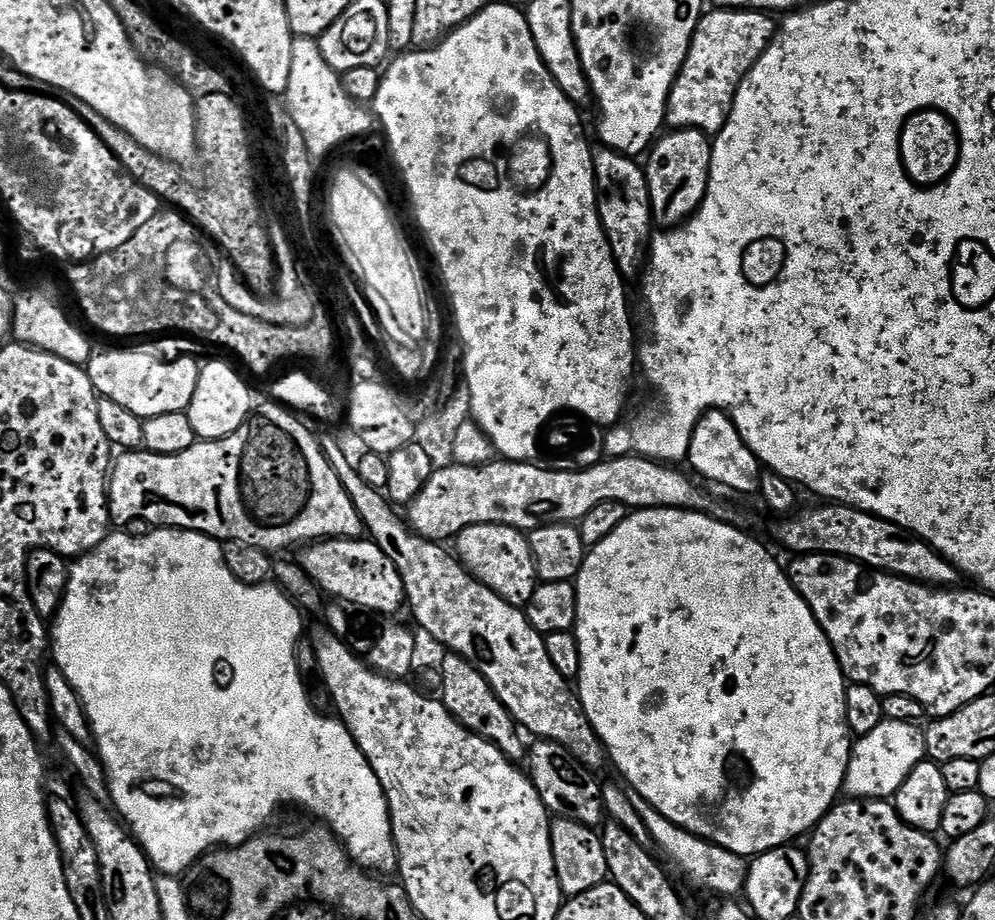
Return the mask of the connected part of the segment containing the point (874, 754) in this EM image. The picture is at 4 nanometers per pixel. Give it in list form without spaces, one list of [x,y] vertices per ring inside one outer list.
[[[885,719],[870,734],[852,745],[843,791],[857,800],[888,800],[895,797],[902,782],[926,759],[924,732],[919,723]]]

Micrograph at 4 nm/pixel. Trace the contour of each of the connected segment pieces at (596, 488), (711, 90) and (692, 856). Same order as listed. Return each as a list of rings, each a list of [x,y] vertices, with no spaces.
[[[635,454],[630,456],[618,456],[615,458],[605,459],[603,462],[594,465],[593,468],[586,470],[578,470],[577,472],[559,472],[558,470],[550,470],[536,462],[521,462],[518,460],[505,460],[503,458],[493,459],[487,464],[457,464],[455,462],[449,463],[449,468],[437,467],[431,478],[426,482],[426,486],[417,494],[415,500],[407,505],[406,520],[409,525],[417,532],[419,536],[425,536],[427,540],[434,540],[437,542],[448,542],[460,535],[462,530],[466,530],[475,524],[501,524],[502,526],[510,526],[511,528],[519,528],[521,532],[527,534],[541,528],[542,526],[550,526],[551,524],[570,524],[575,525],[586,514],[590,514],[590,510],[594,510],[594,506],[598,506],[598,502],[622,502],[629,510],[639,510],[641,508],[685,508],[687,512],[704,512],[708,516],[713,516],[715,520],[721,520],[727,524],[735,524],[737,528],[747,529],[748,516],[744,512],[739,512],[732,504],[727,504],[724,500],[719,500],[716,496],[711,496],[704,488],[699,488],[690,477],[684,472],[679,472],[676,466],[669,466],[664,462],[657,462],[648,459],[647,456],[637,456]]]
[[[722,8],[716,12],[705,11],[700,18],[694,38],[690,42],[690,50],[668,99],[668,115],[666,124],[669,129],[697,128],[700,132],[715,134],[724,129],[724,123],[732,109],[738,86],[744,81],[744,75],[762,58],[762,54],[772,45],[773,38],[778,35],[778,24],[769,13],[750,8]]]
[[[633,795],[632,801],[634,810],[638,810],[638,814],[642,814],[642,818],[646,822],[646,830],[650,830],[656,848],[664,851],[672,859],[673,866],[690,883],[697,884],[698,887],[705,888],[708,892],[717,892],[718,895],[724,896],[720,898],[736,898],[743,893],[749,866],[749,861],[745,857],[734,854],[717,844],[711,844],[701,836],[695,836],[693,832],[680,828],[674,822],[670,822],[670,818],[655,812],[640,796]]]

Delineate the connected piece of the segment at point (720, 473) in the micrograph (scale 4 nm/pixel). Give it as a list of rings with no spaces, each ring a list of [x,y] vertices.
[[[712,409],[704,412],[699,422],[692,428],[687,463],[706,480],[730,490],[755,495],[760,491],[762,465],[756,455],[742,441],[727,413]]]

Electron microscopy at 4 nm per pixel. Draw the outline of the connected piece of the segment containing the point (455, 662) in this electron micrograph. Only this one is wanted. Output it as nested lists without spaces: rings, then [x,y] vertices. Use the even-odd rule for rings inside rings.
[[[455,654],[445,657],[440,664],[438,696],[444,701],[448,713],[464,728],[469,728],[486,742],[498,746],[498,750],[502,750],[502,754],[506,754],[513,762],[523,761],[526,756],[526,743],[523,740],[525,737],[518,731],[518,725],[506,706],[494,694],[490,682],[469,660],[463,660]]]

